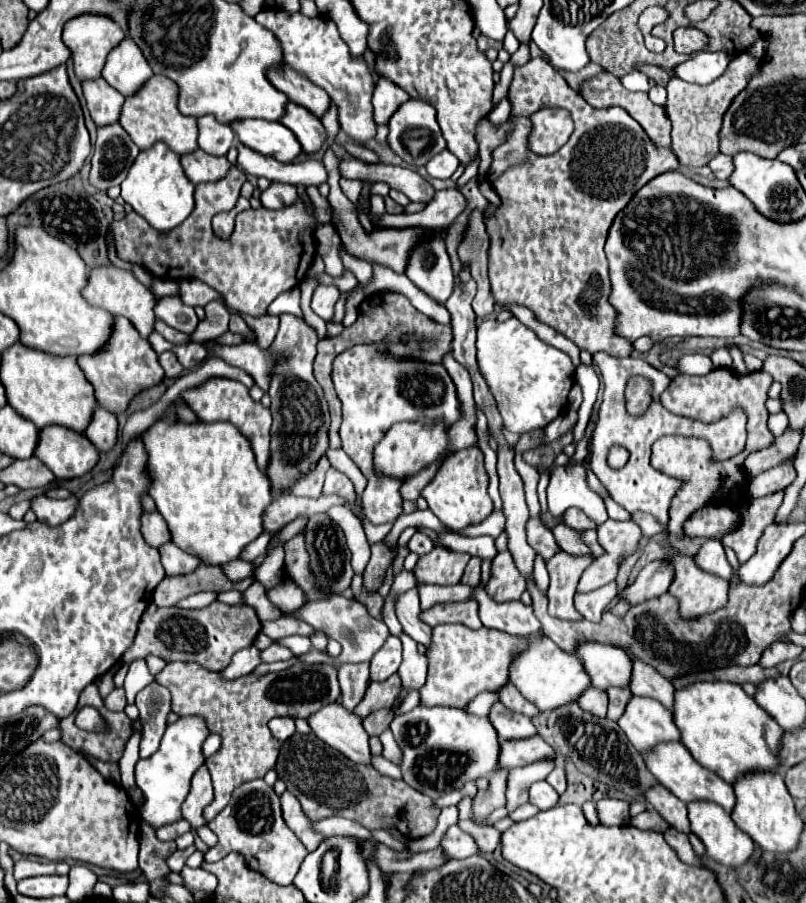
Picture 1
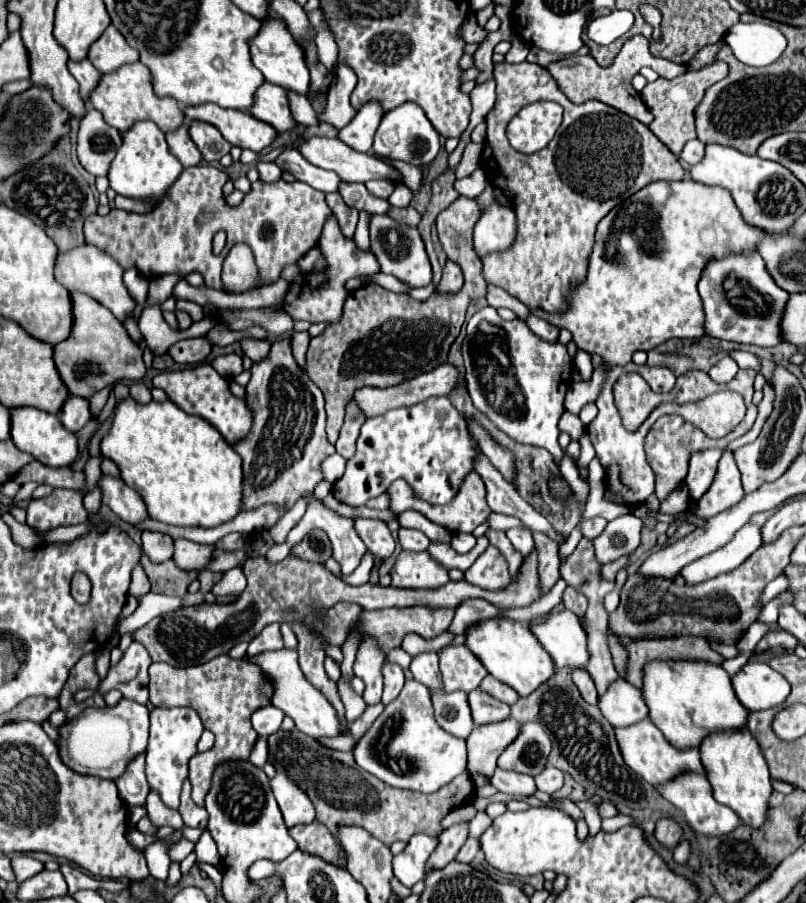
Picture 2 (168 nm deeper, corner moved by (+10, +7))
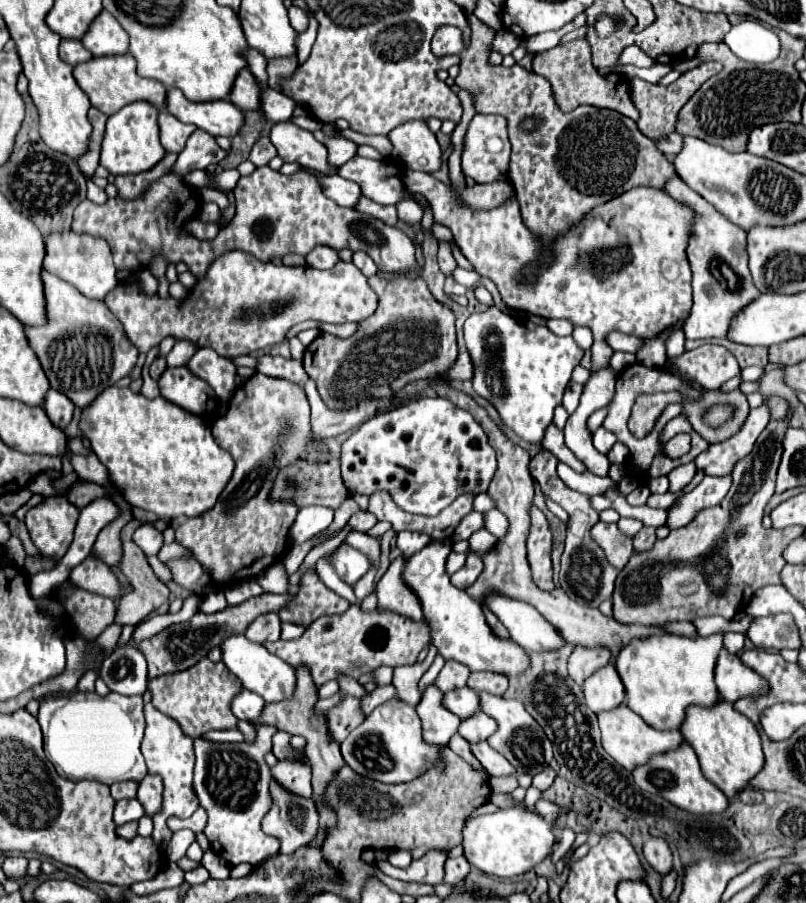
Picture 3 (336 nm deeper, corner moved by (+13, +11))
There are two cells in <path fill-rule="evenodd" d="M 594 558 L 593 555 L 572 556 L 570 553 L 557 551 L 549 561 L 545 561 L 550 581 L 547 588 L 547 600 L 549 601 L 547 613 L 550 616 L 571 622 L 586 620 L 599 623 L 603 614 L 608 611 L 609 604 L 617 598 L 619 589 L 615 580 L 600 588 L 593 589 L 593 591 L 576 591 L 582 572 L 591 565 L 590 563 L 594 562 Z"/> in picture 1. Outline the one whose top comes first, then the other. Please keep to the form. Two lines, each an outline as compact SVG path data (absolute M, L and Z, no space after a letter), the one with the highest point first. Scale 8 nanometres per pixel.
M557 551L549 561L545 561L550 581L547 588L547 613L550 616L571 622L585 620L576 609L573 597L582 572L594 562L594 558L593 555L572 556Z
M615 580L593 589L593 591L577 592L573 600L576 609L585 617L586 621L599 623L603 614L608 611L609 604L617 598L618 592Z

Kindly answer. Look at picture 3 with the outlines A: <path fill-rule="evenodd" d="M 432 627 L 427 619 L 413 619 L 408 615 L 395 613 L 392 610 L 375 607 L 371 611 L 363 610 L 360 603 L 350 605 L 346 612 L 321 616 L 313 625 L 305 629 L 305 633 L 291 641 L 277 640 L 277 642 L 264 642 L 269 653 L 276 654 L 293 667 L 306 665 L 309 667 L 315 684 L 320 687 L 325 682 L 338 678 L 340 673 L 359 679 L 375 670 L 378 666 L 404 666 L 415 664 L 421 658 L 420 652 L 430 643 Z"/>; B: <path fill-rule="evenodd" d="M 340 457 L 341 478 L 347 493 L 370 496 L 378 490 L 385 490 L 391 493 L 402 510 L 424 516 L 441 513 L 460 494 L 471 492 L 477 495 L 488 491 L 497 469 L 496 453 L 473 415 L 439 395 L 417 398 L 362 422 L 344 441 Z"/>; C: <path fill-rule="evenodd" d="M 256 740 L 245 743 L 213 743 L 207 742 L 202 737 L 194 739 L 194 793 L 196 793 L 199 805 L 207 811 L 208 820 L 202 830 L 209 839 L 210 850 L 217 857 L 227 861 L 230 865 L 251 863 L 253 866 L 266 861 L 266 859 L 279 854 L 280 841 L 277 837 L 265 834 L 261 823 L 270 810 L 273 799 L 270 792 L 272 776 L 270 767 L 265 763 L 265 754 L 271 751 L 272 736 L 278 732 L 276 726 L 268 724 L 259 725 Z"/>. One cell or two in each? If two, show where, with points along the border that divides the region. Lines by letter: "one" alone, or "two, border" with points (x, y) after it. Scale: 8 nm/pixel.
A: one
B: one
C: one

